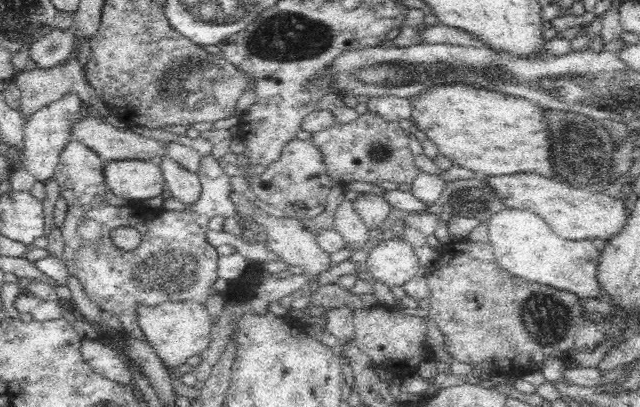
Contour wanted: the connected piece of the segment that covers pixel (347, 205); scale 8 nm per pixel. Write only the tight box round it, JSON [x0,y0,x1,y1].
[331,199,371,252]

